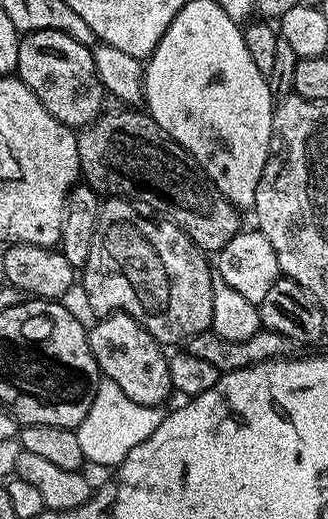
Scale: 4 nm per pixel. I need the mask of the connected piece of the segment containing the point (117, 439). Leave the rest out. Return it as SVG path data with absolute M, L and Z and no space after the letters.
M108 380L100 381L97 388L97 396L93 396L93 404L85 416L85 420L77 428L77 433L81 442L81 450L88 463L95 466L111 466L118 468L161 424L164 411L158 406L146 406L145 404L134 403L121 392L117 384Z

